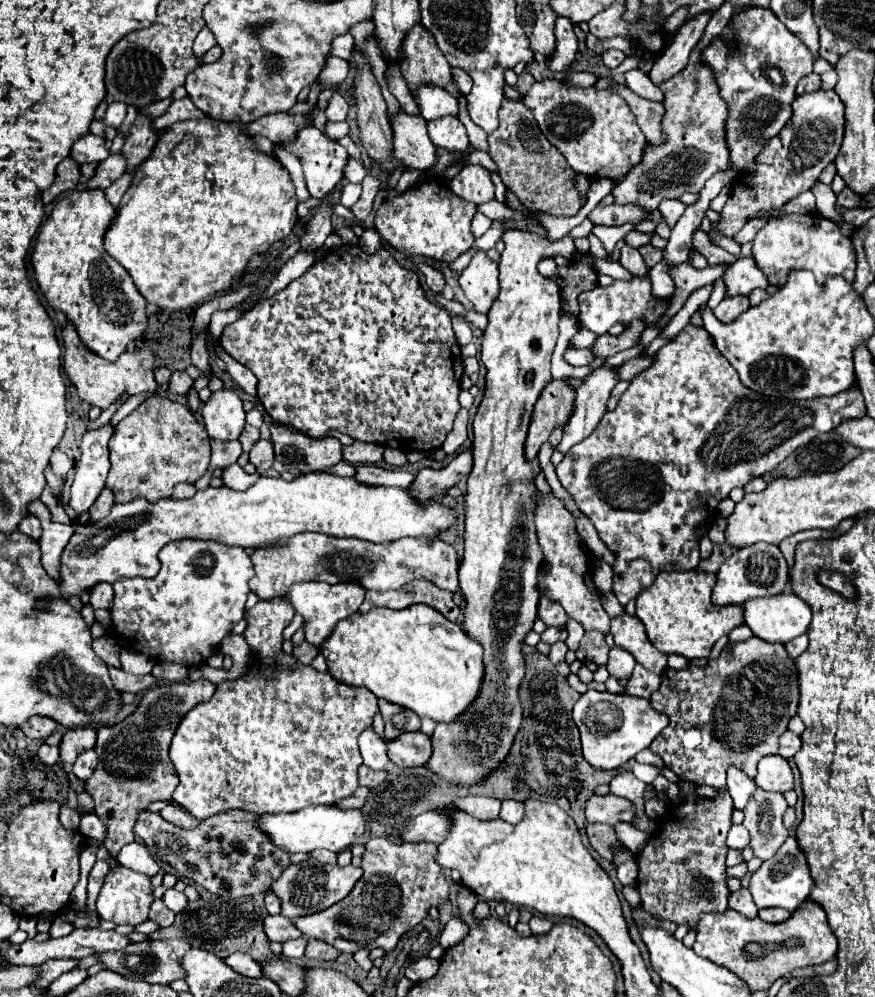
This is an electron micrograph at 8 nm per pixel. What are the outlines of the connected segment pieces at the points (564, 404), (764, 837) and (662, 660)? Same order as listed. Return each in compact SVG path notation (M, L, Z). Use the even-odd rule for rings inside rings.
M552 378L546 388L542 390L530 430L528 430L528 440L526 440L526 458L534 460L538 456L540 446L548 440L554 428L564 428L564 424L570 420L570 414L574 410L574 394L576 390L568 384L568 378Z
M756 788L748 806L744 808L744 826L750 832L750 848L756 858L768 860L788 838L788 830L782 824L782 814L788 804L778 792L764 792Z
M622 614L622 618L612 618L610 632L614 636L616 646L628 650L646 670L656 674L662 674L666 670L666 654L654 650L654 646L646 638L642 622L638 622L636 616Z

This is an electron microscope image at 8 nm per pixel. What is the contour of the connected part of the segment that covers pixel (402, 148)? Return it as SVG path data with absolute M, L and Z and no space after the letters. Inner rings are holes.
M400 112L390 118L394 130L394 158L404 166L426 172L436 164L436 146L428 140L426 120Z

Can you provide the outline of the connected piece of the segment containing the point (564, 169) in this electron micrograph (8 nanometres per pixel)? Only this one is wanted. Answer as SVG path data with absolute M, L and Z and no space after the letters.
M504 100L500 108L500 126L488 136L488 154L498 166L504 186L530 210L542 210L554 216L574 216L582 208L582 196L574 186L574 170L566 158L554 150L544 134L534 124L534 116L522 100Z

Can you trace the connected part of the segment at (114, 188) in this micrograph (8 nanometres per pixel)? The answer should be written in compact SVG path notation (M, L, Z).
M126 172L126 174L124 174L122 178L118 178L110 188L106 188L106 190L104 190L106 200L110 200L110 204L112 204L114 208L118 208L120 198L122 198L122 194L128 190L128 186L130 186L132 178L134 178L134 172Z

